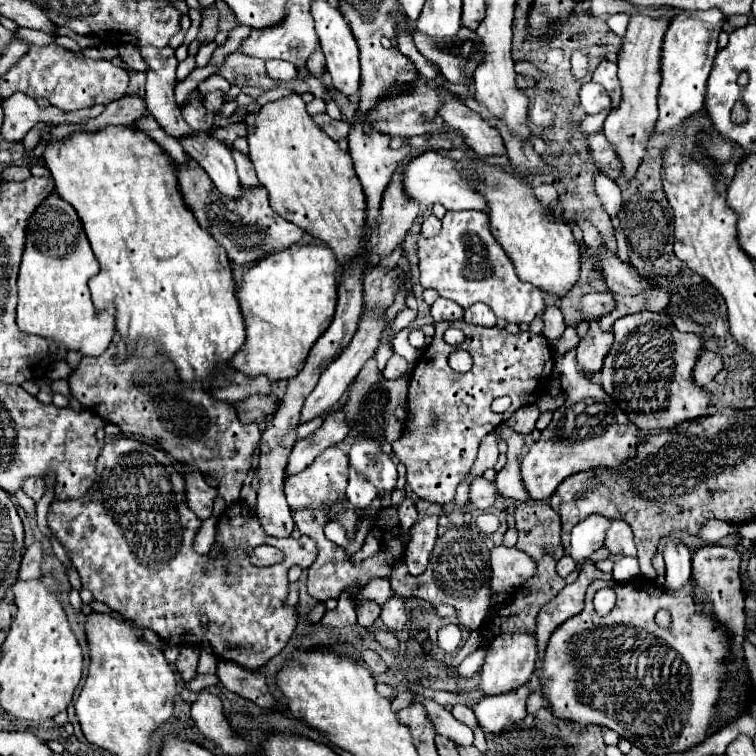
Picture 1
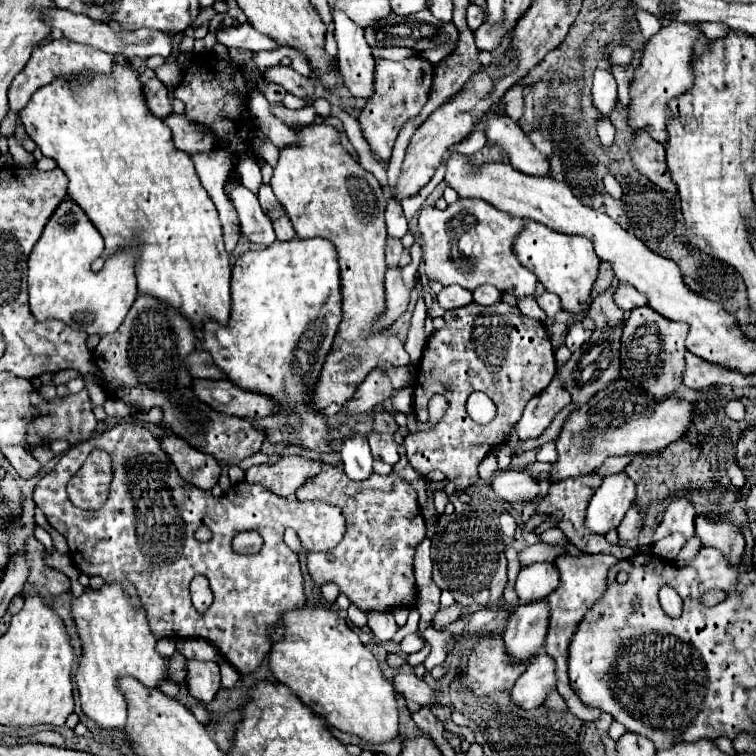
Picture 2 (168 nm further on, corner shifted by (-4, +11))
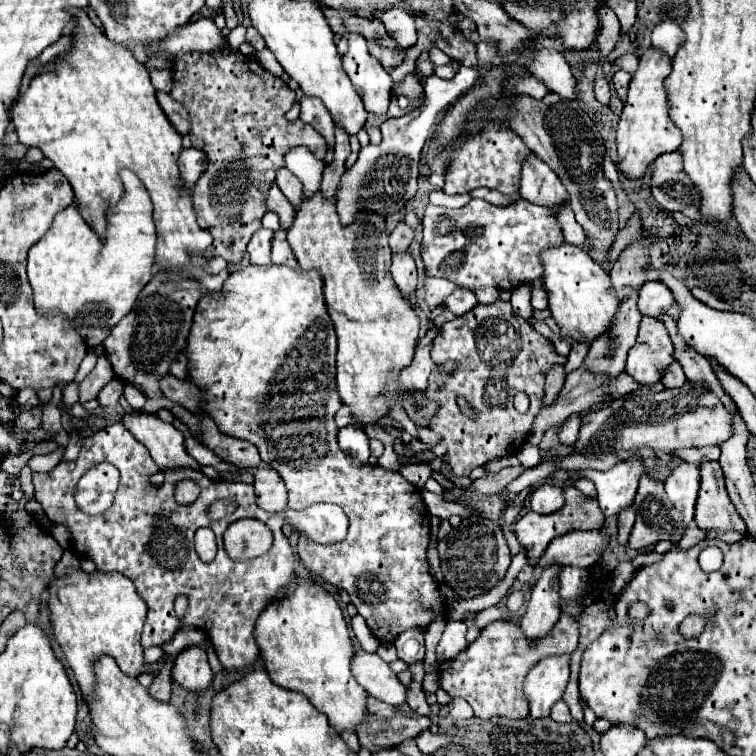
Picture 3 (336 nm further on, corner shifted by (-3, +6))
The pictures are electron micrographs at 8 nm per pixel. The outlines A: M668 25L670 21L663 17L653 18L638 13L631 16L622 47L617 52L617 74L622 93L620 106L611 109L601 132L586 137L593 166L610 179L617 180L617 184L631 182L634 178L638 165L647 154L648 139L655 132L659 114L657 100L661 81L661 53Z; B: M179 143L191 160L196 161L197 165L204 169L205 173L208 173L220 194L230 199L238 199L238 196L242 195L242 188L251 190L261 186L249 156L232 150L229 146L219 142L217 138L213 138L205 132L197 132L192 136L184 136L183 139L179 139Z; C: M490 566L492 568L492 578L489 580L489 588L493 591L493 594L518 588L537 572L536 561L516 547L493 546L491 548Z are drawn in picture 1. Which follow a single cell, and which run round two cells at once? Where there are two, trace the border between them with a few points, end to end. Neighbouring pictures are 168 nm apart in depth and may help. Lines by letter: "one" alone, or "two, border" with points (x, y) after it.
A: two, border (602, 131), (619, 159), (621, 169), (618, 179)
B: two, border (231, 149), (231, 156), (242, 187)
C: one

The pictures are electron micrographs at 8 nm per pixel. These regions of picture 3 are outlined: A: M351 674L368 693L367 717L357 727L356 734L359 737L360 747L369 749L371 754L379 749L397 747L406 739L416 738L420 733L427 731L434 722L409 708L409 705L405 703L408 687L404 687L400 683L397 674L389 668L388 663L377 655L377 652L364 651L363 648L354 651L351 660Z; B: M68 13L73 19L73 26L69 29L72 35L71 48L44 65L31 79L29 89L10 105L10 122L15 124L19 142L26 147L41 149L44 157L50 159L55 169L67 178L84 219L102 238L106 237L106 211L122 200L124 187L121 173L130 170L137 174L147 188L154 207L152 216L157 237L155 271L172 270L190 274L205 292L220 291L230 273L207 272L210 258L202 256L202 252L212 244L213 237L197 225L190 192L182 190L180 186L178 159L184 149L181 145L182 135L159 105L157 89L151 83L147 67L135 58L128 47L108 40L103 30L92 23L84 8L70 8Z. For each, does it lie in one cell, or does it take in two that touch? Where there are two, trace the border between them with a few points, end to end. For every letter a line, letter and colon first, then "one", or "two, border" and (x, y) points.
A: two, border (368, 696), (373, 696), (393, 705), (404, 702)
B: one

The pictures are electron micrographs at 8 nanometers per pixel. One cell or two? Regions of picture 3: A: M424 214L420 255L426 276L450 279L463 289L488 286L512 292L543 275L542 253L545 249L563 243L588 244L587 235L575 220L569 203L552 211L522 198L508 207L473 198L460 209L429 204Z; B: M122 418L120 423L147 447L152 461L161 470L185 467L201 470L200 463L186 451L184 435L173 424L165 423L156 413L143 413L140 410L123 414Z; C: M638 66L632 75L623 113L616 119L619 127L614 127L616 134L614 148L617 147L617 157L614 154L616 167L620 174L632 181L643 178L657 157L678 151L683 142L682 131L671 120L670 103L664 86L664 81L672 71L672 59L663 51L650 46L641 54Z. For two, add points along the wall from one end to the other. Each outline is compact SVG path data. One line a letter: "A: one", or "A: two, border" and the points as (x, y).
A: two, border (554, 211), (554, 216), (566, 242)
B: one
C: one

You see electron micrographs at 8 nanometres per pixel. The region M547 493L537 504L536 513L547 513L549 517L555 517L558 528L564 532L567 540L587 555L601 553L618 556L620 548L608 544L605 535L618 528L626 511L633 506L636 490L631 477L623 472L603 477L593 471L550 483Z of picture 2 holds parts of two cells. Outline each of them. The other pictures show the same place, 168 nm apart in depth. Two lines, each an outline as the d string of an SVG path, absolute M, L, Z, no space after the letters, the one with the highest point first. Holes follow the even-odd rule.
M593 471L589 472L589 474L550 483L550 489L547 491L548 494L541 498L535 511L536 513L547 513L549 517L555 517L558 521L558 528L564 532L567 540L583 552L586 552L587 555L601 553L618 556L620 548L612 546L613 544L608 544L605 536L591 535L585 531L584 520L586 509L590 499L593 499L597 488L601 486L602 481L603 476Z
M623 472L603 477L585 512L585 531L605 536L618 528L626 511L633 506L636 490L631 477Z

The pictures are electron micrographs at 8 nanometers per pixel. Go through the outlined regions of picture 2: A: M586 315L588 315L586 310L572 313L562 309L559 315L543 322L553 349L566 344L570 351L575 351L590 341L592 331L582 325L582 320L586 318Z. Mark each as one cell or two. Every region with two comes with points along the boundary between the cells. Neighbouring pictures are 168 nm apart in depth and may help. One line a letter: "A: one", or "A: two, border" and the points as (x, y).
A: two, border (581, 321), (574, 321), (567, 328), (564, 339), (565, 343)

